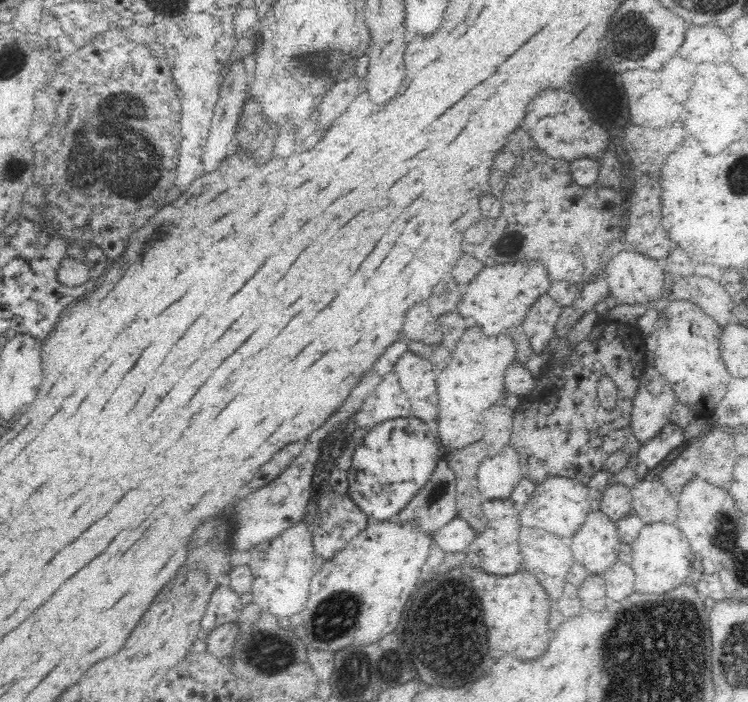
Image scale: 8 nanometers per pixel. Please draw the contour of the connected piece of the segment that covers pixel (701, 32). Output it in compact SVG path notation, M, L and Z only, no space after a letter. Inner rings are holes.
M706 24L688 28L686 42L676 56L698 58L704 64L718 64L718 62L726 64L728 54L730 54L730 40L726 32L714 24Z

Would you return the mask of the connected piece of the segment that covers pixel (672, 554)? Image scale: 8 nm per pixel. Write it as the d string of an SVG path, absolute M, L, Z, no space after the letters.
M656 522L656 524L644 526L640 536L632 544L632 566L638 572L638 582L636 582L638 590L660 594L660 592L678 588L690 574L690 556L692 556L692 550L686 536L672 524Z

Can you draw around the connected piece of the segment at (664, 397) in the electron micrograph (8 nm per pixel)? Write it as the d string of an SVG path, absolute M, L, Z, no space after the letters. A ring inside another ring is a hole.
M649 362L639 377L630 416L630 429L641 445L672 422L676 400L672 387Z

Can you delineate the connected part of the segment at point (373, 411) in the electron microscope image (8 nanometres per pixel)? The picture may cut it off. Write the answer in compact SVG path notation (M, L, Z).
M396 372L384 376L384 380L376 386L376 390L364 400L362 408L356 412L356 426L358 428L374 428L376 424L392 418L412 416L410 400L404 394Z

